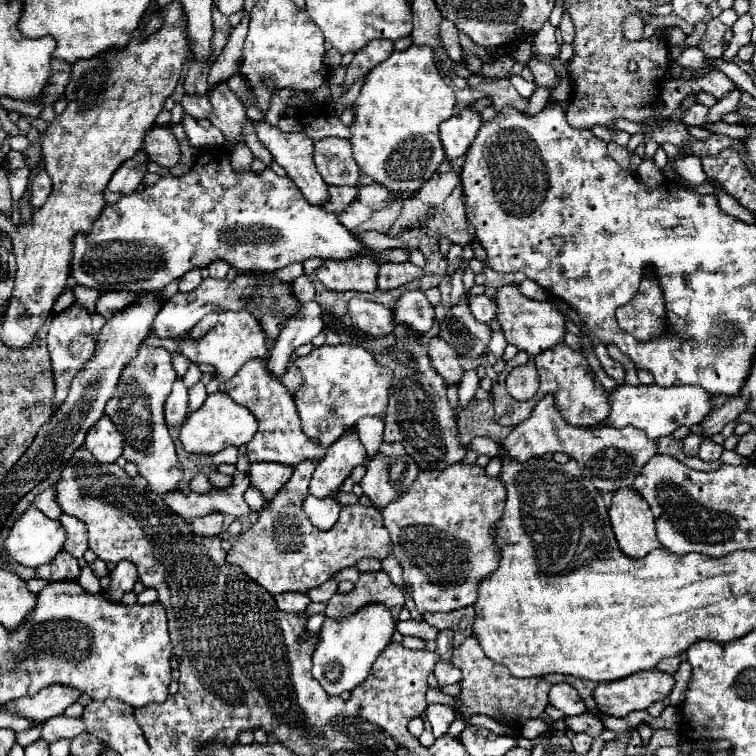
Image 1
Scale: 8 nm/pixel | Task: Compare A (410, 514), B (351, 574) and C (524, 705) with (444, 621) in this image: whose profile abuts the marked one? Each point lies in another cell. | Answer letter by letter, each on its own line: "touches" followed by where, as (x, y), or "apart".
A: touches (447, 612)
B: apart
C: touches (463, 640)

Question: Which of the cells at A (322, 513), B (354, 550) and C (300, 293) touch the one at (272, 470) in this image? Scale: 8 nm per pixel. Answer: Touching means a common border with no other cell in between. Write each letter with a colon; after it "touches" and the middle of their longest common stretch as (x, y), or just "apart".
A: apart
B: touches (284, 485)
C: apart

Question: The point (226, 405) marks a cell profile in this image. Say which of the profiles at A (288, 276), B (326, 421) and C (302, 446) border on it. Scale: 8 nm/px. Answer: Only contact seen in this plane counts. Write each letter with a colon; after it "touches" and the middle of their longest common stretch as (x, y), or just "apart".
A: apart
B: apart
C: touches (248, 410)

